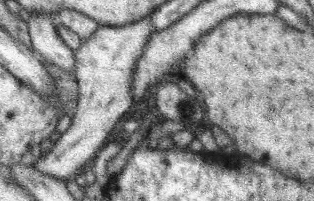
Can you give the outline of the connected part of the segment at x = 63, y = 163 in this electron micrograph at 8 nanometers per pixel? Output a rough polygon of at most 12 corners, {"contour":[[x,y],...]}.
{"contour":[[151,16],[100,25],[74,51],[71,125],[29,166],[82,172],[133,107]]}

